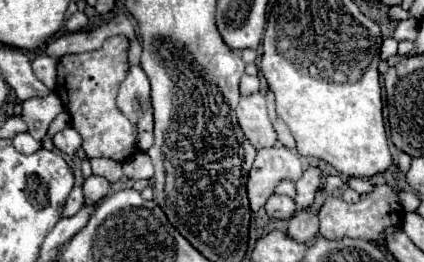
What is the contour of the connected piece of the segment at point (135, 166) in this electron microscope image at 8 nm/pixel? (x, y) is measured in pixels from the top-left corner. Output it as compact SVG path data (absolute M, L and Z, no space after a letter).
M138 150L136 154L132 154L122 166L124 166L124 174L128 178L132 178L132 180L138 180L138 178L150 180L154 176L152 160L150 160L150 156L144 150Z

